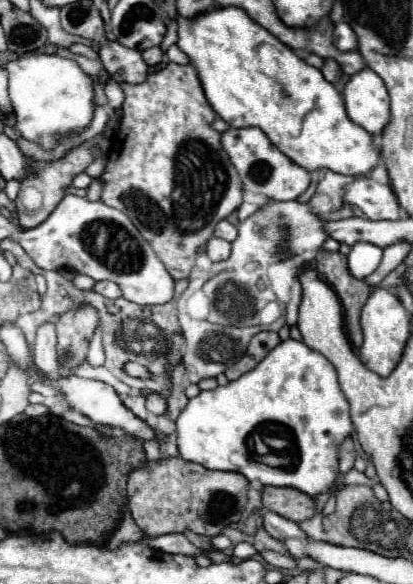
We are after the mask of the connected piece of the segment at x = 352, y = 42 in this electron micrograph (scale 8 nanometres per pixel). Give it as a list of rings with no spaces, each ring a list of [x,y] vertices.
[[[345,21],[337,23],[335,27],[335,47],[343,53],[357,51],[357,35],[355,31],[351,31],[351,27]]]

